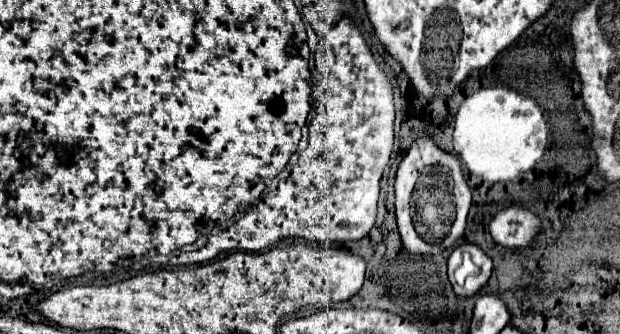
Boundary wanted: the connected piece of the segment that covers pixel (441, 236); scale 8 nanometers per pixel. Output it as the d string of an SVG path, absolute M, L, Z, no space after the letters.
M415 132L415 140L395 174L395 210L397 210L397 224L403 246L409 252L419 252L419 254L439 254L445 248L451 248L463 236L469 208L471 208L471 188L463 178L459 156L441 150L429 132Z

